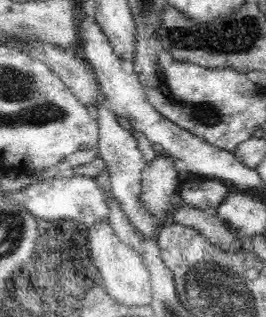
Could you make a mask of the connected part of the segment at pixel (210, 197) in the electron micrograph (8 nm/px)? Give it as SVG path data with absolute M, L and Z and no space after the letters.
M199 177L181 184L177 197L180 203L214 211L231 190L231 186L219 179Z

